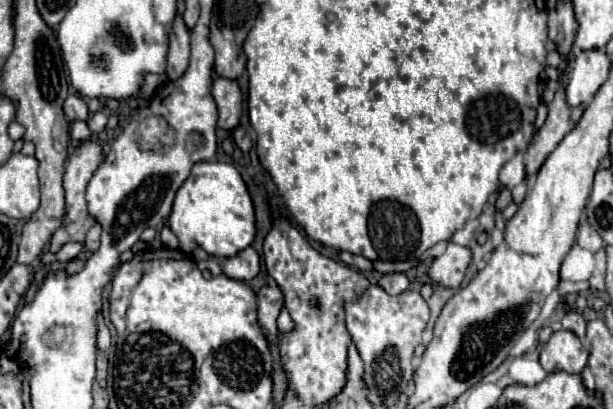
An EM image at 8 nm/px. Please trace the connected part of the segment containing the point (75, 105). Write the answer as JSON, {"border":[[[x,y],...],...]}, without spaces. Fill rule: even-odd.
{"border":[[[70,95],[70,97],[64,101],[64,115],[66,115],[68,121],[88,119],[88,107],[86,107],[86,103],[84,103],[78,95]]]}

